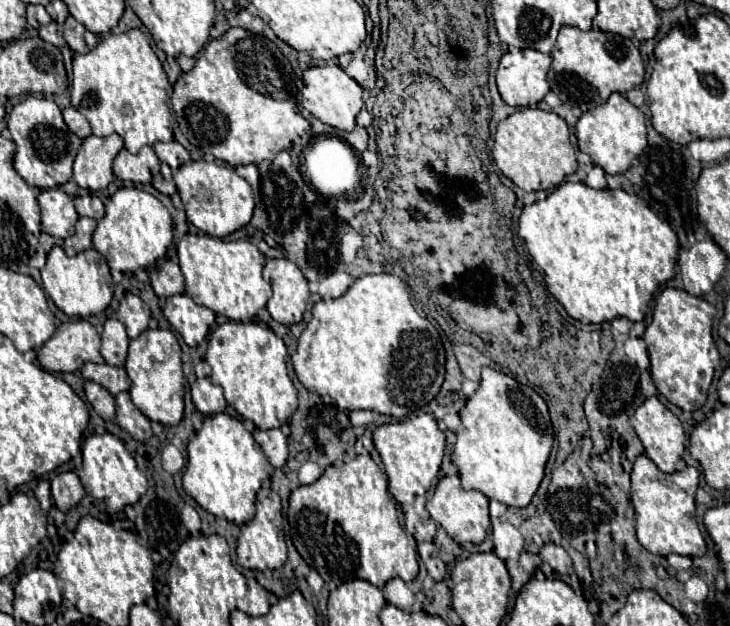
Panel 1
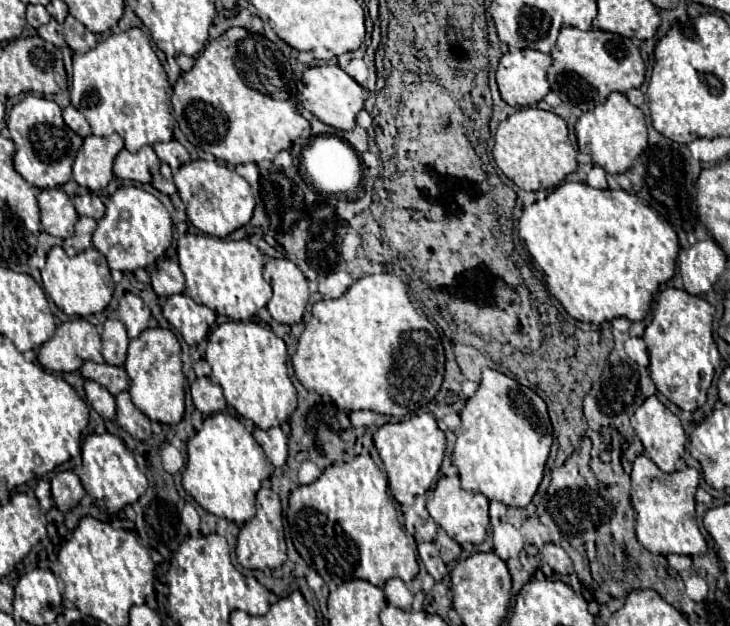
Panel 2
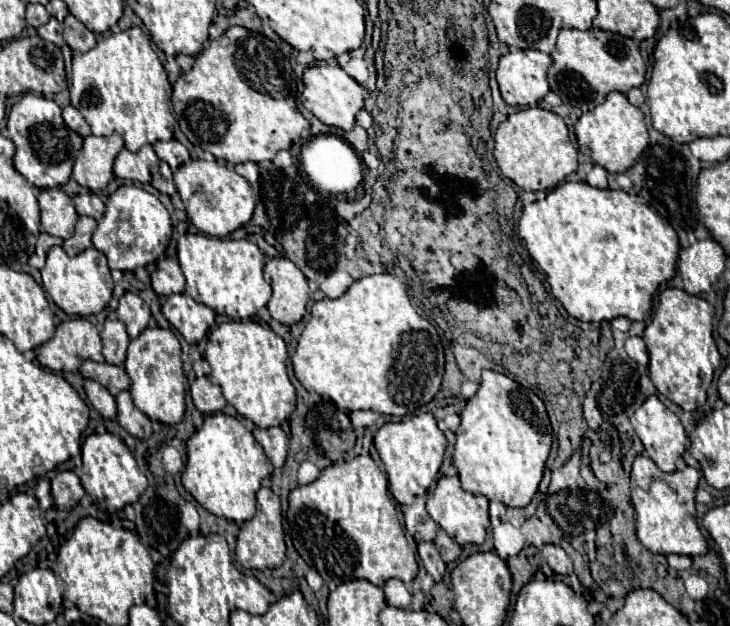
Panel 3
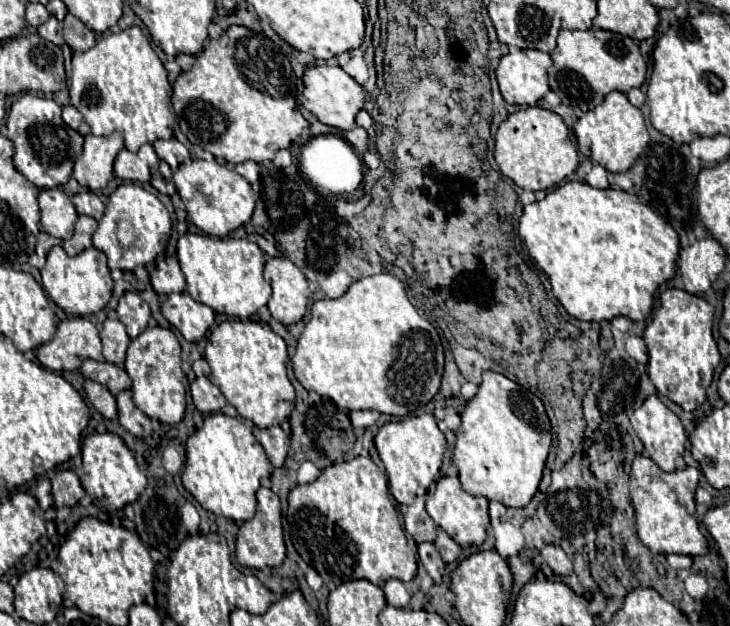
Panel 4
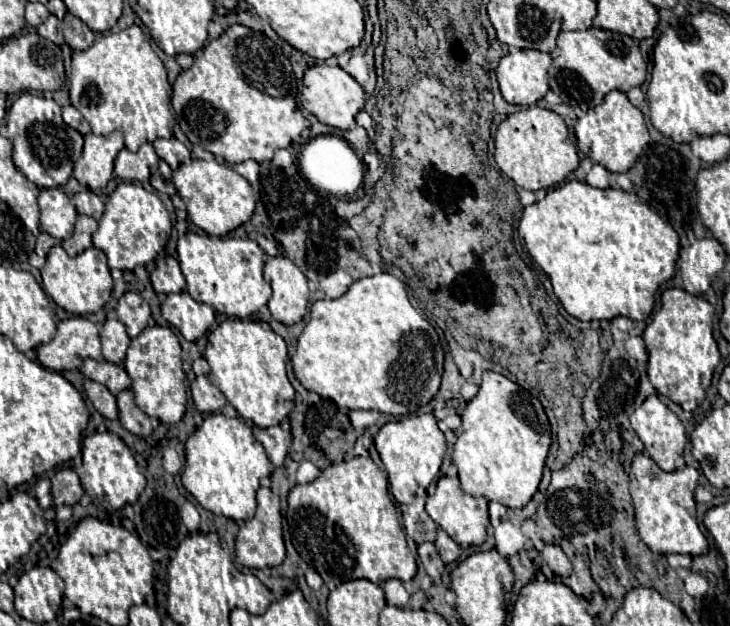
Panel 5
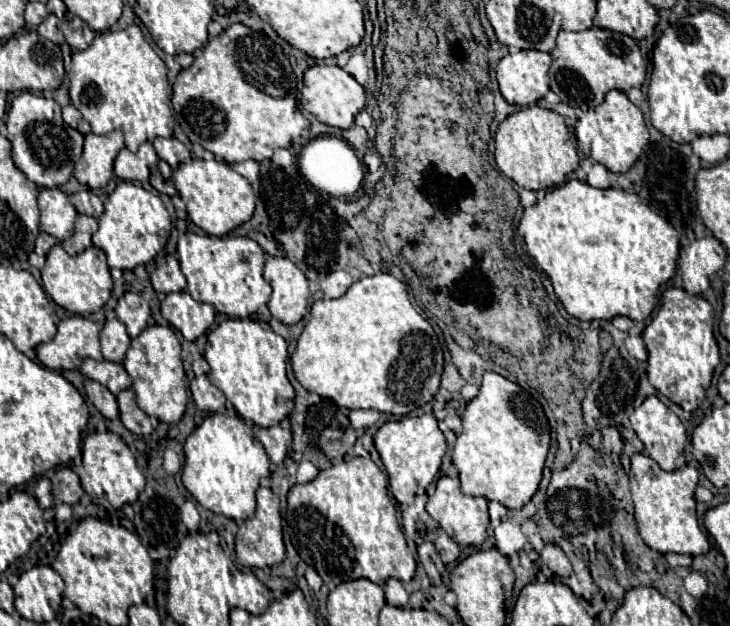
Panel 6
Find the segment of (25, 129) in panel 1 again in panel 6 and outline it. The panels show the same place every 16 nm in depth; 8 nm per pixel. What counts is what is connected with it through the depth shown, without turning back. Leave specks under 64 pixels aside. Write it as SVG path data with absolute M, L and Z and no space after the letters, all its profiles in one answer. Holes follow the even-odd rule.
M24 90L10 104L6 128L6 138L12 144L14 162L28 176L30 182L34 182L38 188L54 188L70 180L74 172L74 158L76 154L78 158L82 156L84 136L78 130L64 124L58 102Z

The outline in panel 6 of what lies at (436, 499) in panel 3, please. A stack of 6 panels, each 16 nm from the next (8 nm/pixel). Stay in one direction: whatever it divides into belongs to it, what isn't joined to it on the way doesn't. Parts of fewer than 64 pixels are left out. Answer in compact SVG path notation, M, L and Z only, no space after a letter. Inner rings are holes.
M440 476L436 482L436 492L428 500L426 510L444 528L444 532L448 532L448 536L452 536L452 540L456 540L456 544L460 544L460 546L482 546L482 542L486 540L486 530L490 524L488 502L486 502L486 498L480 498L480 496L462 494L458 478Z

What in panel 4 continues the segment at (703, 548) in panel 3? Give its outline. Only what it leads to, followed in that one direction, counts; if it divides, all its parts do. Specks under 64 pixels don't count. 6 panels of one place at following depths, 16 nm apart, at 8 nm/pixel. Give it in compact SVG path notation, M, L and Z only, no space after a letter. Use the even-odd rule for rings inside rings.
M638 454L630 470L630 494L636 510L636 530L640 540L656 554L688 554L698 556L708 552L708 542L696 522L694 490L700 472L686 466L684 470L664 472L644 454Z

